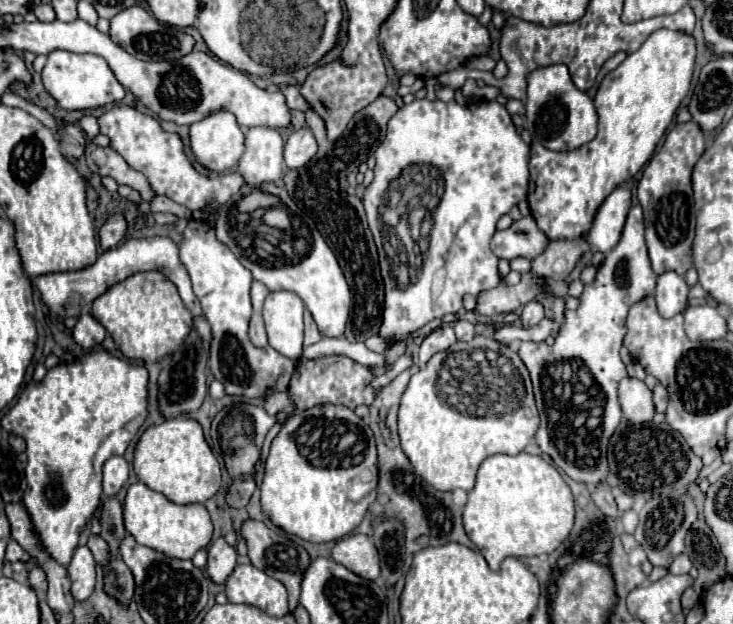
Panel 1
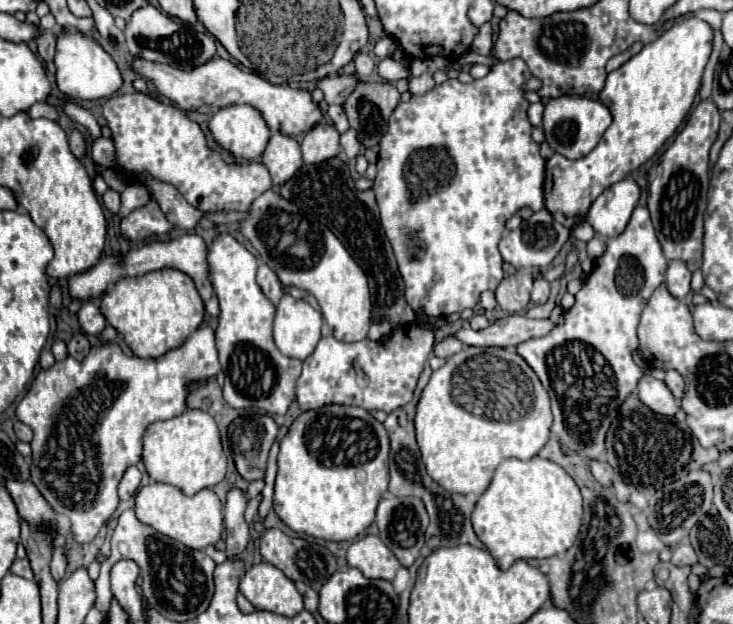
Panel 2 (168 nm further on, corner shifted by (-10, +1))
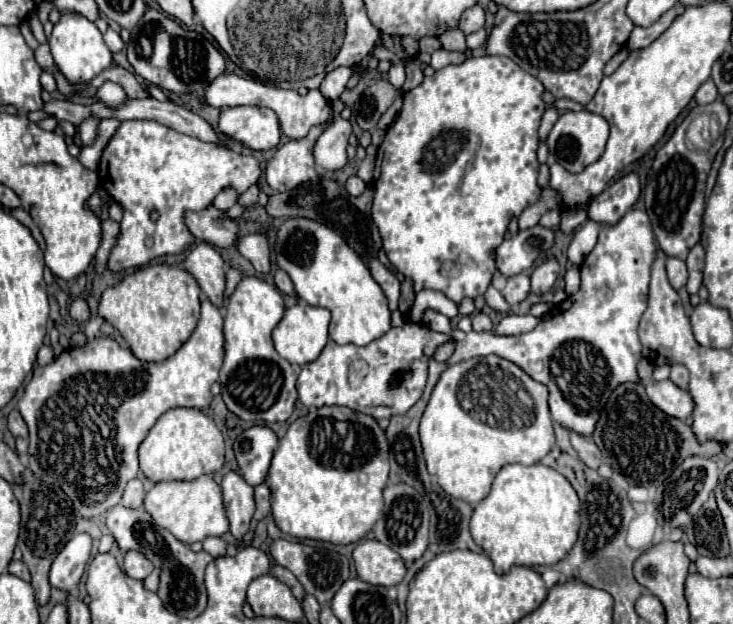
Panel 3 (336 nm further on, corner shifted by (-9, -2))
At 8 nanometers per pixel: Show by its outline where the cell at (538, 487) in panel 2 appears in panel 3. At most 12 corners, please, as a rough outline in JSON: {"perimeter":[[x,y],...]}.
{"perimeter":[[541,463],[497,473],[471,535],[495,573],[553,565],[581,501]]}

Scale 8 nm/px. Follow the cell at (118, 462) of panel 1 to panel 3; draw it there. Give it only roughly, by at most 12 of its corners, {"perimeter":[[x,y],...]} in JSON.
{"perimeter":[[131,479],[123,493],[123,505],[143,507],[143,483]]}

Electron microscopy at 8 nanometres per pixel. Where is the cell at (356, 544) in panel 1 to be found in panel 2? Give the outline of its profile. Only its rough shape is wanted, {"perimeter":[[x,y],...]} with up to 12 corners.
{"perimeter":[[378,536],[348,548],[348,564],[366,578],[392,580],[398,558]]}

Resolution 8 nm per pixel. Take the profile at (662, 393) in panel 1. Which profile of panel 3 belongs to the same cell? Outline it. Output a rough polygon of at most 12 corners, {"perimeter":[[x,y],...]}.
{"perimeter":[[681,365],[671,367],[669,377],[677,387],[687,389],[689,371]]}

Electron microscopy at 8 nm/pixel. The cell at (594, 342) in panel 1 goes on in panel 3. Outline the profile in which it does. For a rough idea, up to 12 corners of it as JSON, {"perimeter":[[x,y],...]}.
{"perimeter":[[645,211],[601,225],[573,305],[515,337],[457,339],[447,365],[509,359],[591,437],[611,389],[641,383],[637,325],[657,243]]}

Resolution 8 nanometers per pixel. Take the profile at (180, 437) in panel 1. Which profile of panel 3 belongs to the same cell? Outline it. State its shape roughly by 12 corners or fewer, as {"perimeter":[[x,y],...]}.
{"perimeter":[[169,409],[139,445],[145,477],[195,481],[225,463],[215,421]]}

